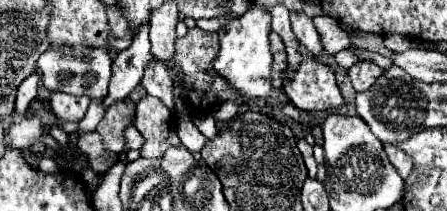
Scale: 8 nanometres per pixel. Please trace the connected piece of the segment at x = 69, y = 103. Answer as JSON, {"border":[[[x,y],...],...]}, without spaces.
{"border":[[[52,93],[50,107],[60,121],[80,121],[86,115],[90,99],[72,97],[68,93]]]}

